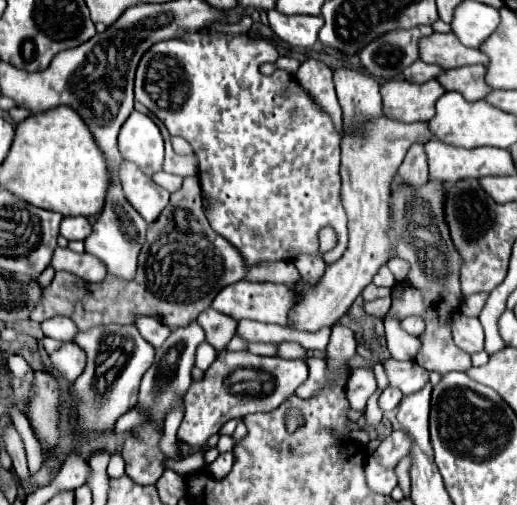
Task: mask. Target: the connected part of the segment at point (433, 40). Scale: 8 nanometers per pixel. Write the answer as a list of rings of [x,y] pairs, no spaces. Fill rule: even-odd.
[[[437,32],[419,40],[419,58],[445,70],[467,64],[487,64],[487,58],[479,50],[465,48],[453,34]]]

